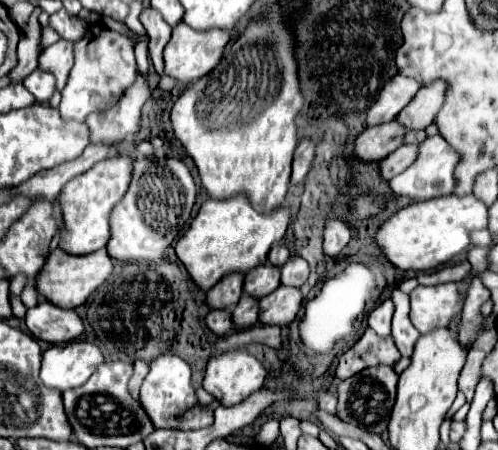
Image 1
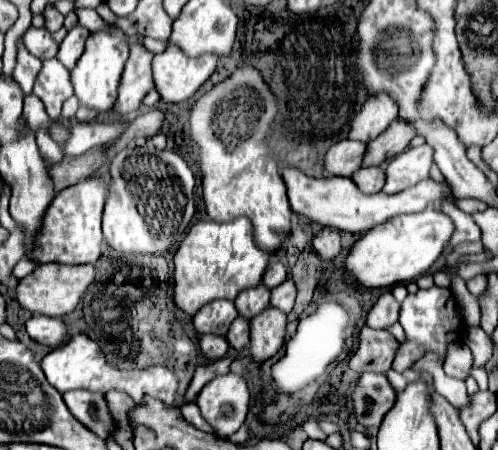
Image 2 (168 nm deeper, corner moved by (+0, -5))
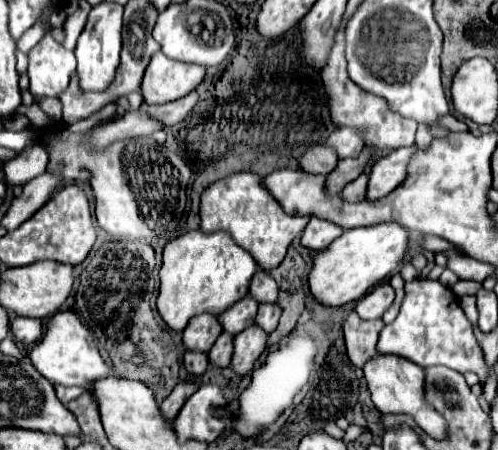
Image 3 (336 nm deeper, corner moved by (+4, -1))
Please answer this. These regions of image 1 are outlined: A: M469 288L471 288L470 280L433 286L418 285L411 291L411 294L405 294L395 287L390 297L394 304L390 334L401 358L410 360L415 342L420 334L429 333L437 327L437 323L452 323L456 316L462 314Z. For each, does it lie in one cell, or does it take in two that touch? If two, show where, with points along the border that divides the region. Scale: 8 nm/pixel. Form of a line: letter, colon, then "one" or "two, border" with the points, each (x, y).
A: two, border (410, 294), (408, 317), (420, 333)

